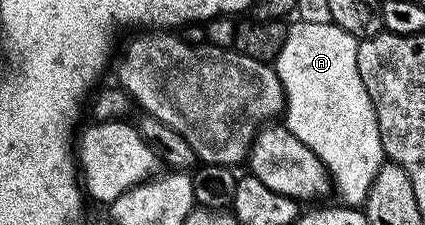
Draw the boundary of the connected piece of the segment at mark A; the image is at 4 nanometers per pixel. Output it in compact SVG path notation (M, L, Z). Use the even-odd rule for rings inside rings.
M329 20L301 22L298 26L289 26L287 44L283 44L283 52L275 63L277 75L285 89L283 118L288 130L300 142L307 144L307 148L311 148L319 160L323 160L329 175L333 177L336 197L341 197L345 201L342 203L349 208L364 207L382 166L387 162L377 113L363 84L363 76L359 76L358 45L357 39Z

